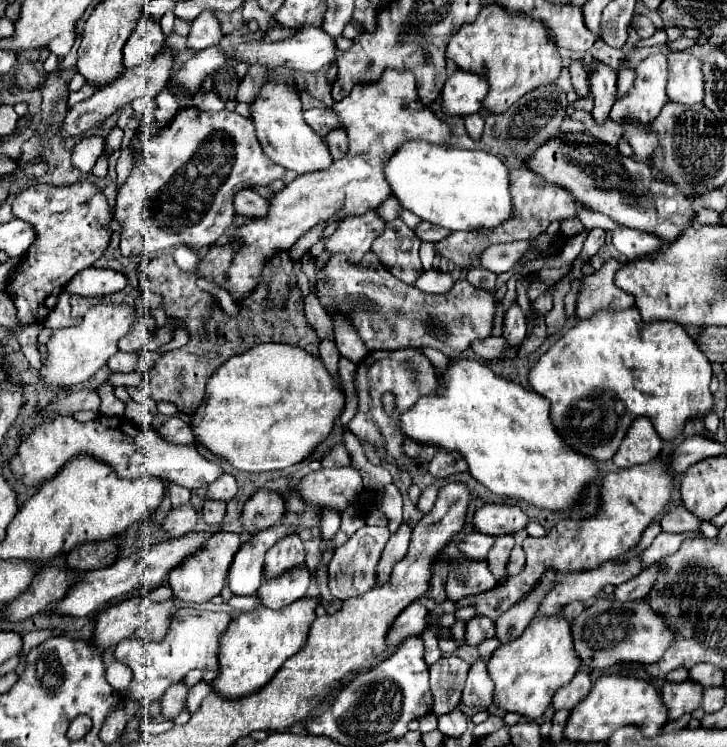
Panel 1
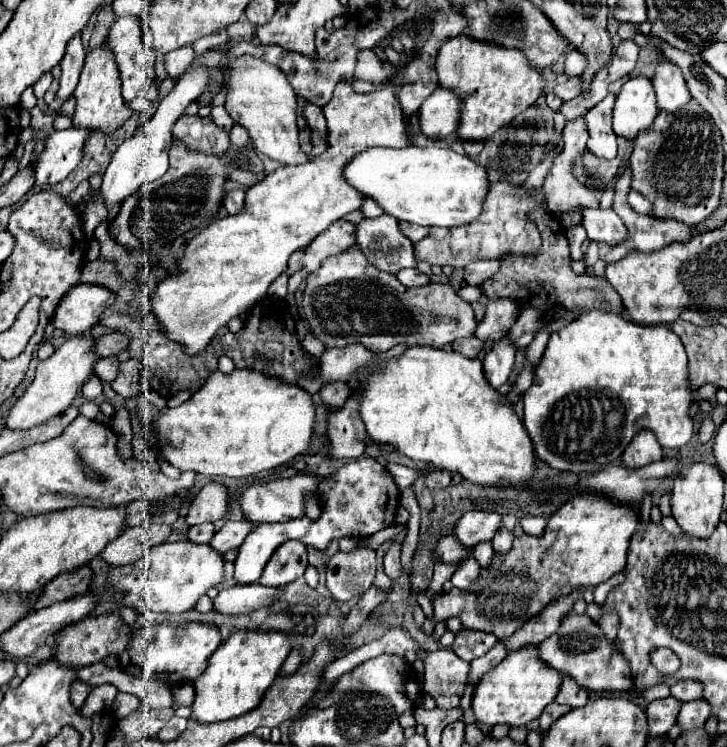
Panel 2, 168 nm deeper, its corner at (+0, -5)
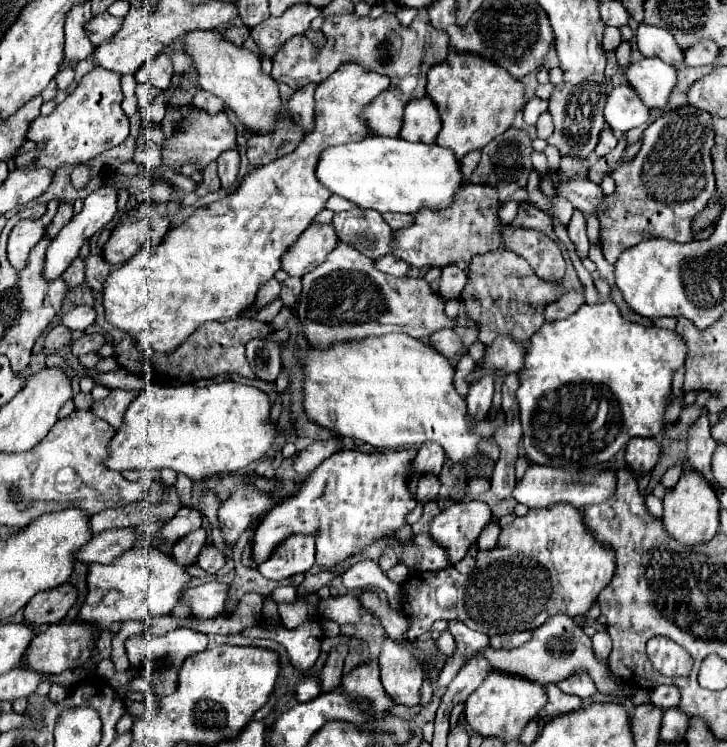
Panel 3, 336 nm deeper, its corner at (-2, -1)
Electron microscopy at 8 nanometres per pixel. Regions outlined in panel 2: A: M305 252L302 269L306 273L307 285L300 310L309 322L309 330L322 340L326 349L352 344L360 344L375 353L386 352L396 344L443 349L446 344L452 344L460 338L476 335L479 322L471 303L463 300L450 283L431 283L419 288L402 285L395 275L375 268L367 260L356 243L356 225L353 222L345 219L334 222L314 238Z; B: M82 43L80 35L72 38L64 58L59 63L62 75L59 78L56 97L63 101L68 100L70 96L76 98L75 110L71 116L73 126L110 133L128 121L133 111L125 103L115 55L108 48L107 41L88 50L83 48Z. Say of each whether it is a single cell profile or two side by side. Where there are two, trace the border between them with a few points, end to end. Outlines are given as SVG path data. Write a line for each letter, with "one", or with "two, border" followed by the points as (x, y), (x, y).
A: two, border (356, 245), (354, 244), (342, 253), (330, 255), (314, 271), (306, 274)
B: two, border (87, 50), (77, 84), (72, 93), (73, 95)

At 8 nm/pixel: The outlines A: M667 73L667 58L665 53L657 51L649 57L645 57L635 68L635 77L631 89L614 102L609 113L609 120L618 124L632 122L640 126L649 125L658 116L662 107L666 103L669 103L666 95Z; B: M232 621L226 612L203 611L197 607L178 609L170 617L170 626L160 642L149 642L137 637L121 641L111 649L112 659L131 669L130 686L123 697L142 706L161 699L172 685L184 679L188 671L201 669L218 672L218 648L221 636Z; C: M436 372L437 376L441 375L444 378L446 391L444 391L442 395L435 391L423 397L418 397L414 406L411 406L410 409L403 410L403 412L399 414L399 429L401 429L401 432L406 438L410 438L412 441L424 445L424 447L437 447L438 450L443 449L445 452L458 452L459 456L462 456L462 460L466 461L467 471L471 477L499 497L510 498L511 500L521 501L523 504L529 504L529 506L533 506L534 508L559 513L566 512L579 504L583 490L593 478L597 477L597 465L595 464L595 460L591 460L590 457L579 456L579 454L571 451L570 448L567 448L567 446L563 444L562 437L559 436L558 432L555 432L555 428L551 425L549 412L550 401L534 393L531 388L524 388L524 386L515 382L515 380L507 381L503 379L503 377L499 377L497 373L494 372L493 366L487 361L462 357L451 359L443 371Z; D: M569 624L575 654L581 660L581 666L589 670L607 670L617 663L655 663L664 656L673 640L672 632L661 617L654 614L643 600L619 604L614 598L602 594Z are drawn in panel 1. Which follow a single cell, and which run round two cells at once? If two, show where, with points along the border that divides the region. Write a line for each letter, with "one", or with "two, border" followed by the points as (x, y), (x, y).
A: one
B: one
C: one
D: one

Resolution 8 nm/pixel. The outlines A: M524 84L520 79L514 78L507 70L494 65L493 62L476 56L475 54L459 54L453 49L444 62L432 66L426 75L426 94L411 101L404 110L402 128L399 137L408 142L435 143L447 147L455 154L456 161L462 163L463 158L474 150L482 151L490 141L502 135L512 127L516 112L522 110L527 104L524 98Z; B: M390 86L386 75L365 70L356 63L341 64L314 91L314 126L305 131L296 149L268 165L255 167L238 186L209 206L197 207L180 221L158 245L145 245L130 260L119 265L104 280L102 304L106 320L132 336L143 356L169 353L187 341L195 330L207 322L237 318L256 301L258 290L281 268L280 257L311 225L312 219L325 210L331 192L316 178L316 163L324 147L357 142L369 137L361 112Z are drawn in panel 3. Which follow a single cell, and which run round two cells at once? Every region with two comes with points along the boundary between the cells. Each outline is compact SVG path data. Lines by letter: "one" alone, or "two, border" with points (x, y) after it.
A: two, border (427, 96), (437, 109), (441, 124), (439, 132), (435, 136), (435, 142)
B: one

